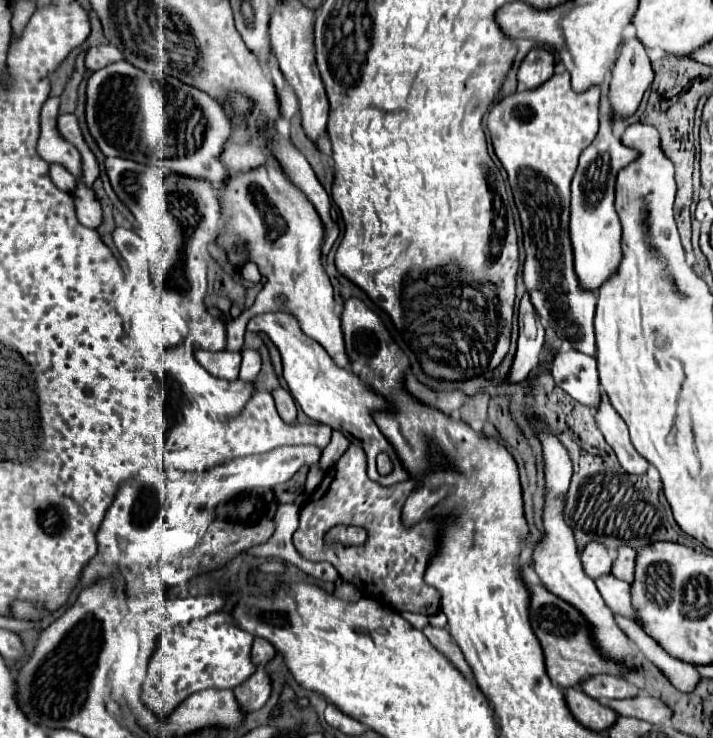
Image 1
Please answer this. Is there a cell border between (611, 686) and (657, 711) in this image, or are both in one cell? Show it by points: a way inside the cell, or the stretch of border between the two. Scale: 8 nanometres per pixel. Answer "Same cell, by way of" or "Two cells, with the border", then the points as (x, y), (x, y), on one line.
Two cells, with the border (606, 703), (614, 699), (618, 700), (635, 697), (640, 691)

